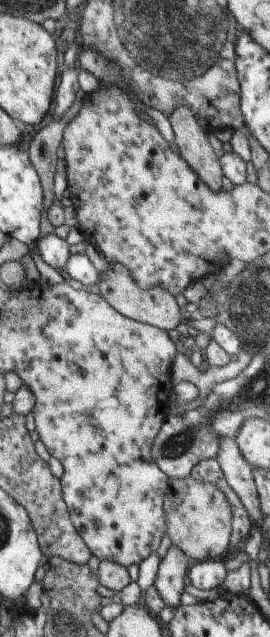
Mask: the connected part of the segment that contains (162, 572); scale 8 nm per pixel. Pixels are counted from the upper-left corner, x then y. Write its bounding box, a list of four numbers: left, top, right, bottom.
[154,545,187,607]

